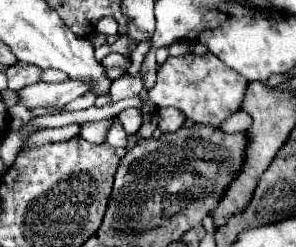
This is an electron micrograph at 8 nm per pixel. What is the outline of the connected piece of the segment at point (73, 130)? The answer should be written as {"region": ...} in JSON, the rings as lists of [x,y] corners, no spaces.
{"region":[[[78,122],[68,124],[68,126],[62,126],[62,128],[54,128],[54,130],[40,130],[40,132],[32,134],[32,136],[26,140],[24,148],[26,148],[28,144],[32,144],[32,142],[36,142],[36,146],[42,146],[42,144],[46,144],[46,142],[68,140],[68,138],[78,136],[78,132],[80,132],[80,124],[78,124]]]}

